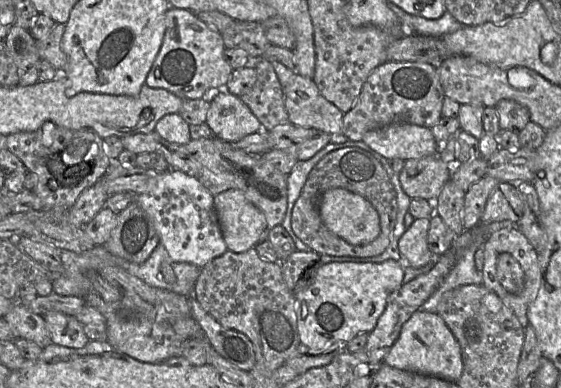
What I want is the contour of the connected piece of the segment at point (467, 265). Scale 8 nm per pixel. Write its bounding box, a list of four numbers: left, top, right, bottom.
[418,246,483,313]

